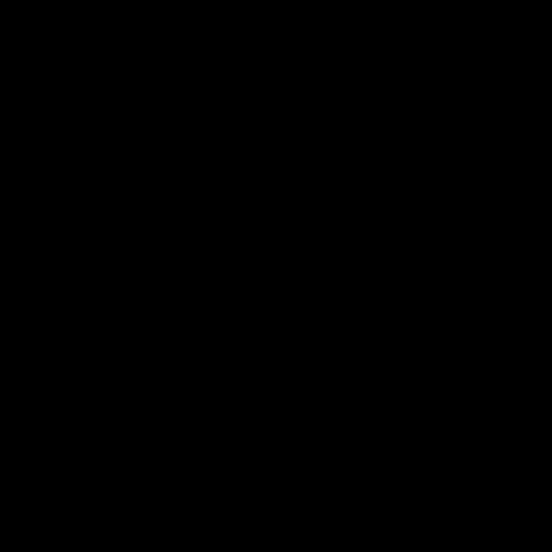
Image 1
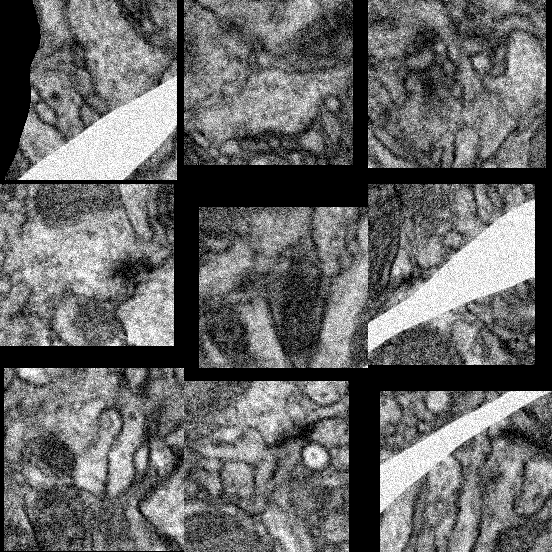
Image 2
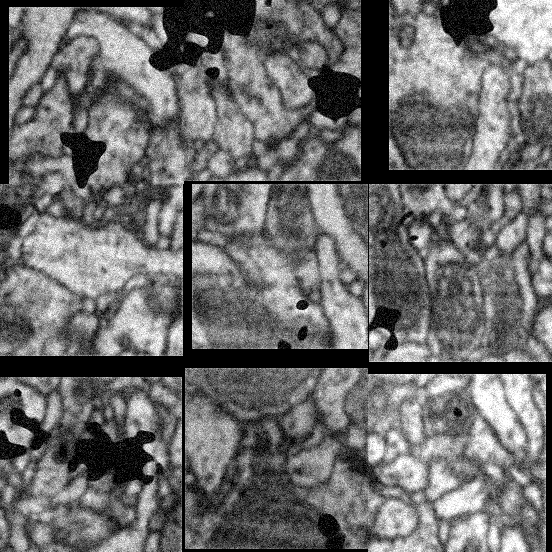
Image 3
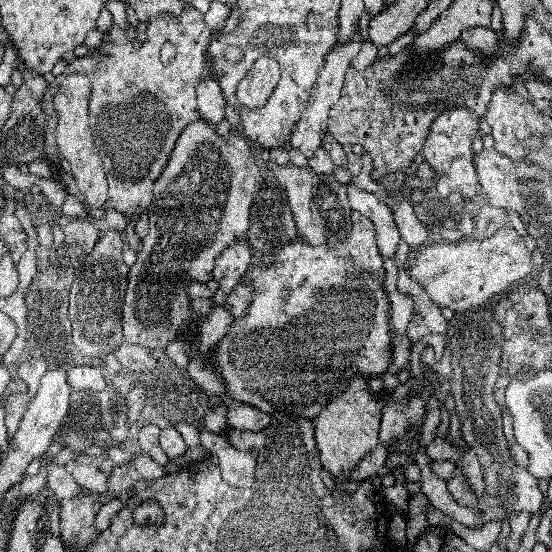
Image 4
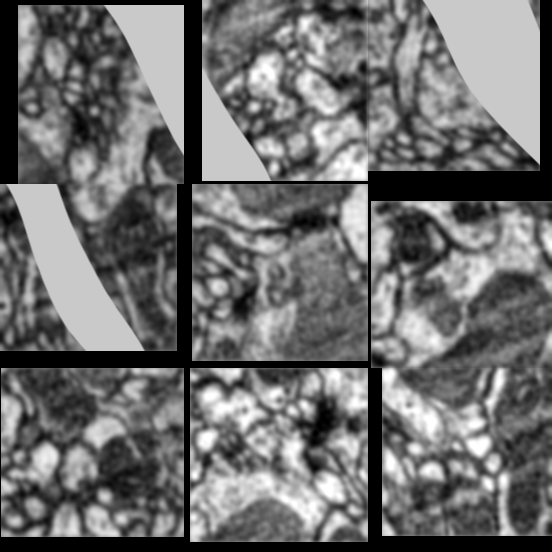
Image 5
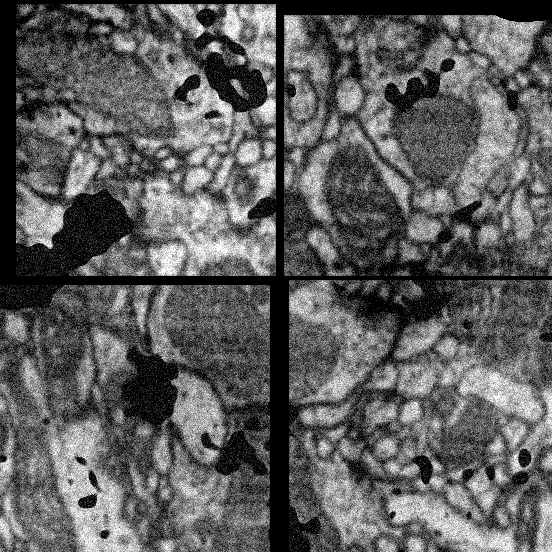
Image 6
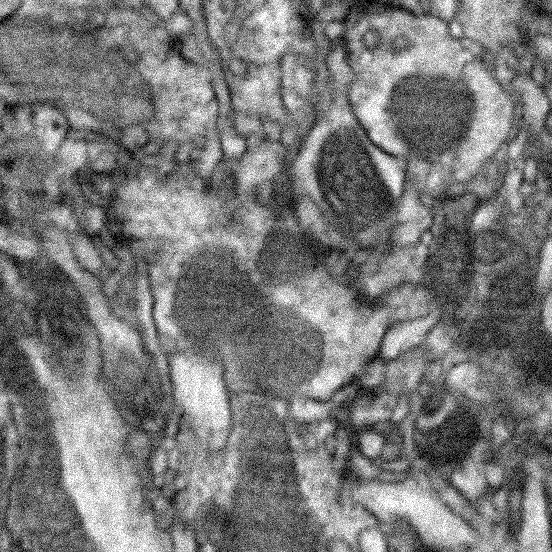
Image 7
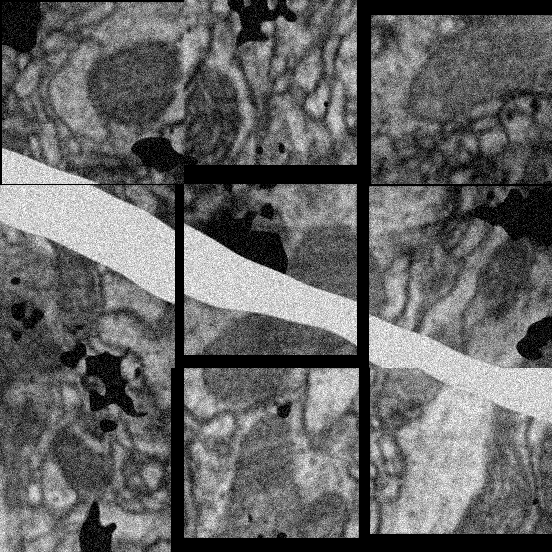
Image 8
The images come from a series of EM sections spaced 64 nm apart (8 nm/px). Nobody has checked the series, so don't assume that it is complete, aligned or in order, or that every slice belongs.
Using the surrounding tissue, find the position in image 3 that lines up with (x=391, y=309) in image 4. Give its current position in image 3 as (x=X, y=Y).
(x=159, y=296)

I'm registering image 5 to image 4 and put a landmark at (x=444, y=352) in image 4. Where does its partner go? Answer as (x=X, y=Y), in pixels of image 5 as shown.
(x=104, y=268)

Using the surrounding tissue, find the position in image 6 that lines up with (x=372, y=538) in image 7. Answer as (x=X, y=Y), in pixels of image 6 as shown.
(x=385, y=541)

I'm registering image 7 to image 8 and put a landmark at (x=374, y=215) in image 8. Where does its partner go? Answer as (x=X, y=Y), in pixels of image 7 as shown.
(x=179, y=218)

